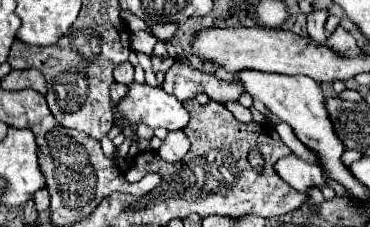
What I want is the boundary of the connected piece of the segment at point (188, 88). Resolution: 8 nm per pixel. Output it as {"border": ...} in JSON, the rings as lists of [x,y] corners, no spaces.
{"border":[[[177,61],[167,73],[165,73],[165,81],[163,81],[163,89],[177,97],[179,101],[187,101],[193,99],[199,93],[205,93],[213,101],[237,101],[243,93],[243,87],[239,81],[227,83],[217,79],[215,75],[203,73],[187,63]]]}

